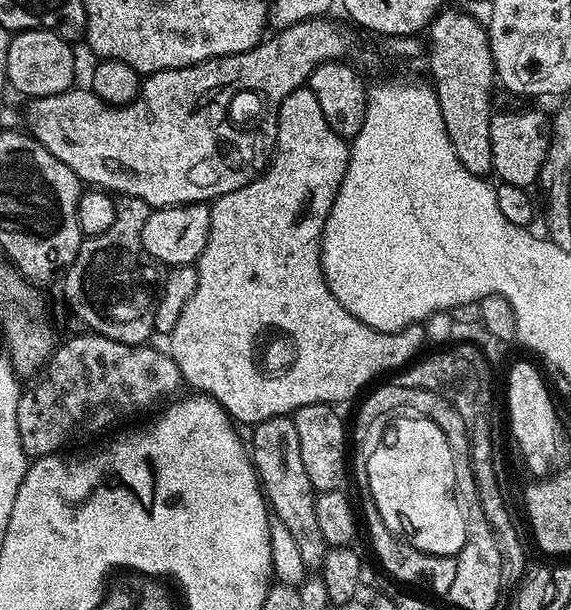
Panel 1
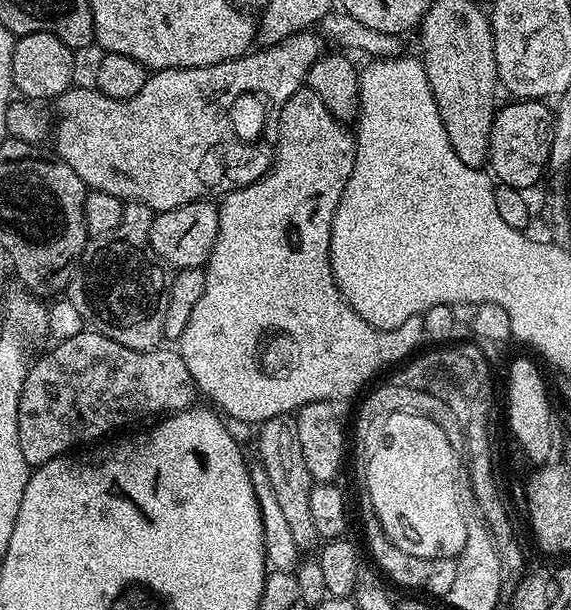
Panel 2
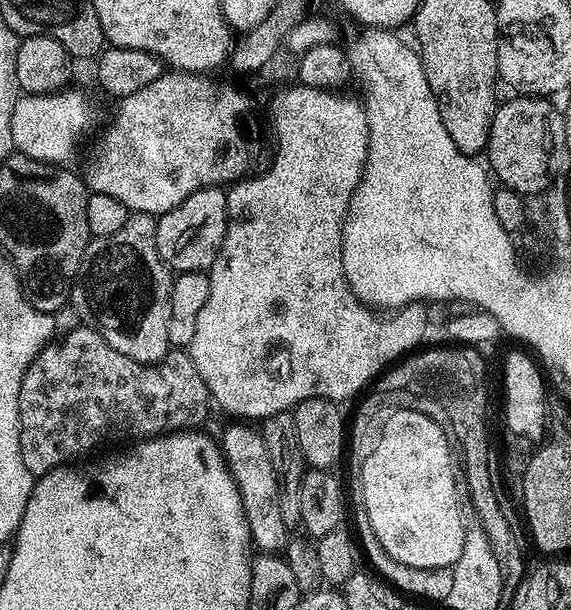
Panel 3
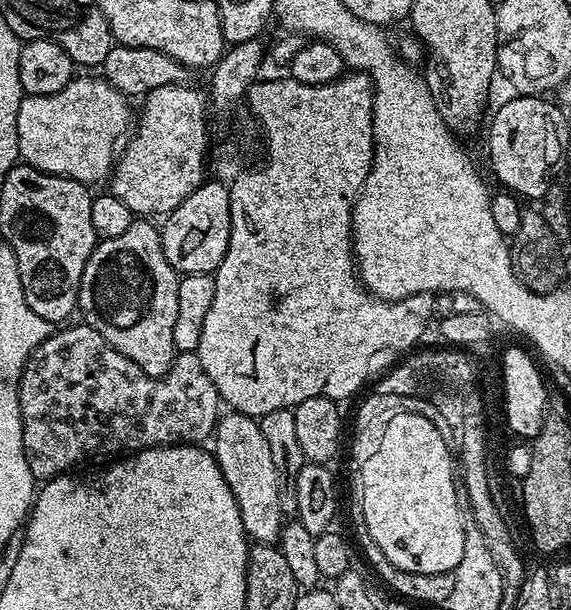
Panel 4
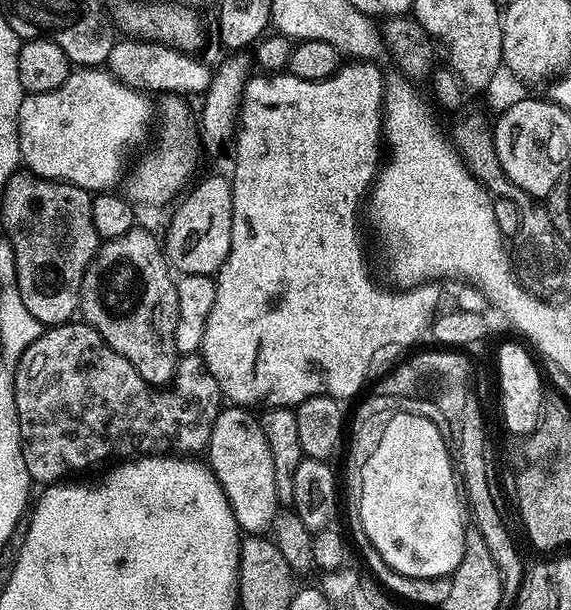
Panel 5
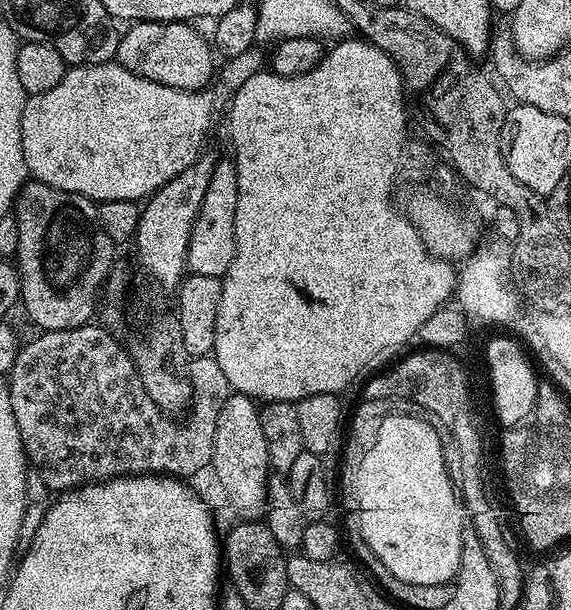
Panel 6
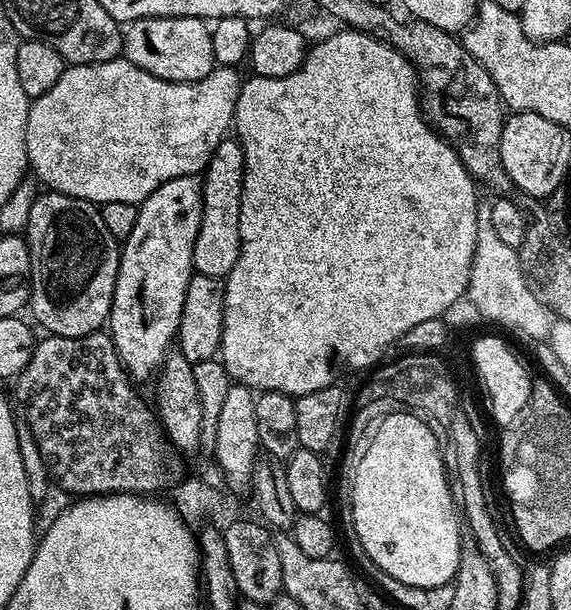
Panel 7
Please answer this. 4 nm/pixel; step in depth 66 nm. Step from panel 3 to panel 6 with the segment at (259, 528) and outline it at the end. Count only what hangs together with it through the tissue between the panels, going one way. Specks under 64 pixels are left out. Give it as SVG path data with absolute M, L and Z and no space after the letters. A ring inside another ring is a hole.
M229 394L226 402L220 405L218 426L214 426L214 454L211 456L210 471L216 475L220 488L226 499L232 503L232 508L240 518L256 518L263 513L264 499L268 493L268 478L270 465L266 454L266 438L262 434L260 408L257 401L250 396Z

